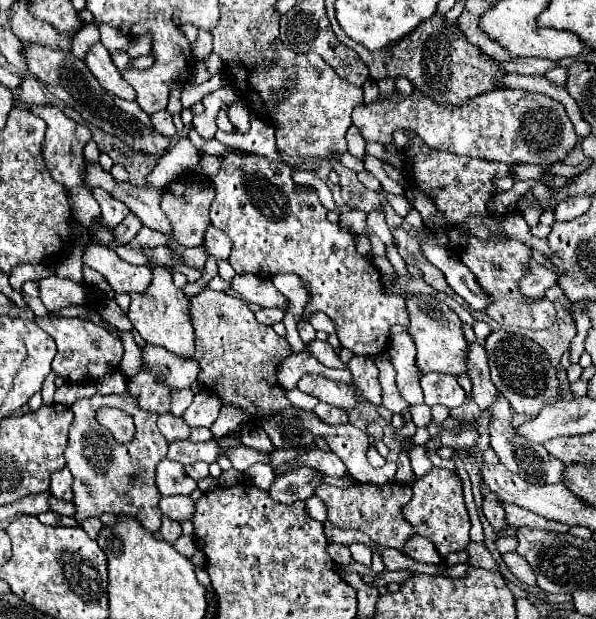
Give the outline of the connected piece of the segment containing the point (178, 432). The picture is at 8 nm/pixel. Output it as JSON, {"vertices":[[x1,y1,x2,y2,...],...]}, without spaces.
{"vertices":[[171,413,159,415,157,427,159,427,159,431,165,435,167,441,189,439,189,433,191,433,191,429,187,429,187,425,183,425,183,417,175,417,175,415,171,415]]}

